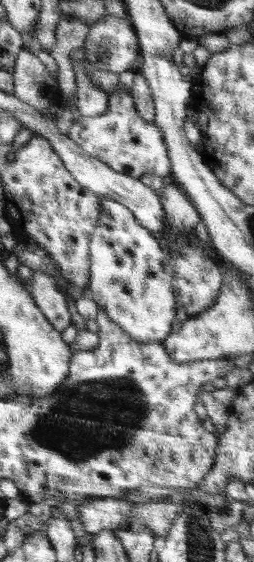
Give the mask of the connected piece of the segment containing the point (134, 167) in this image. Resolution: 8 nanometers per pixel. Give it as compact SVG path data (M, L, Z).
M119 83L109 94L106 110L100 116L81 117L70 126L68 137L86 154L90 154L92 158L98 158L100 162L104 162L116 172L130 175L134 179L142 178L146 172L169 179L171 164L168 145L162 137L162 129L155 122L144 121L140 117L134 99L126 89Z

